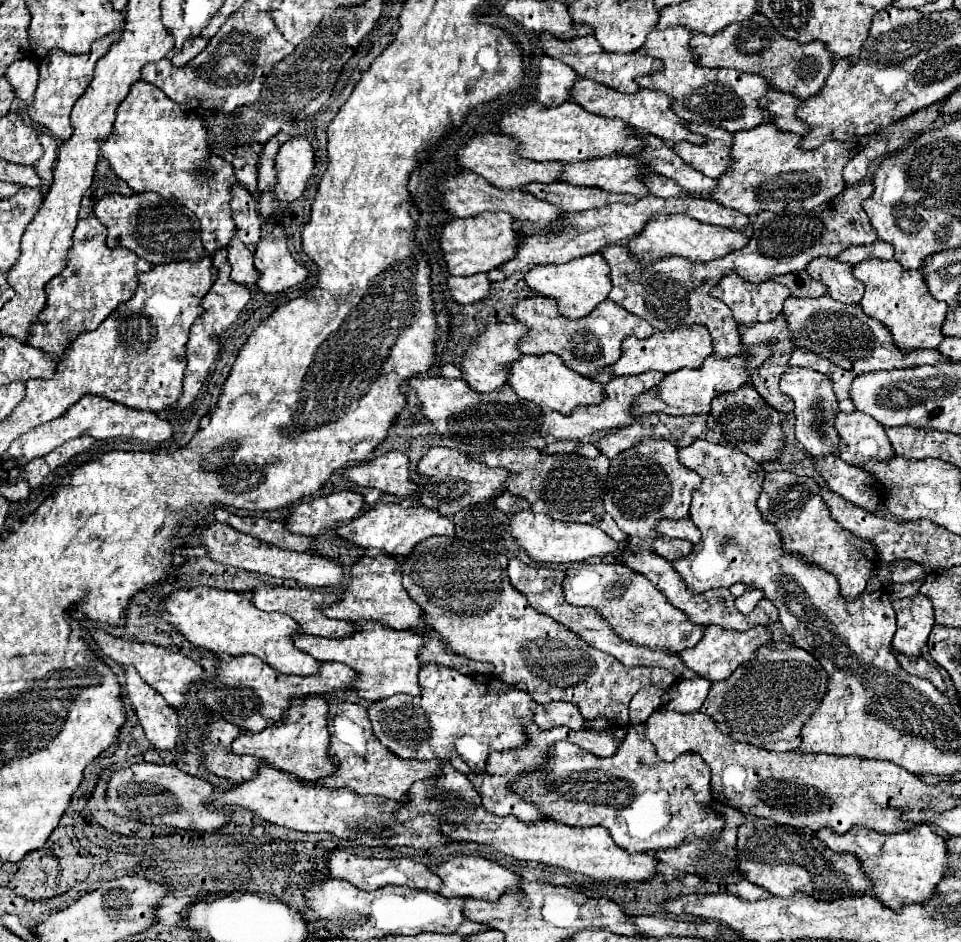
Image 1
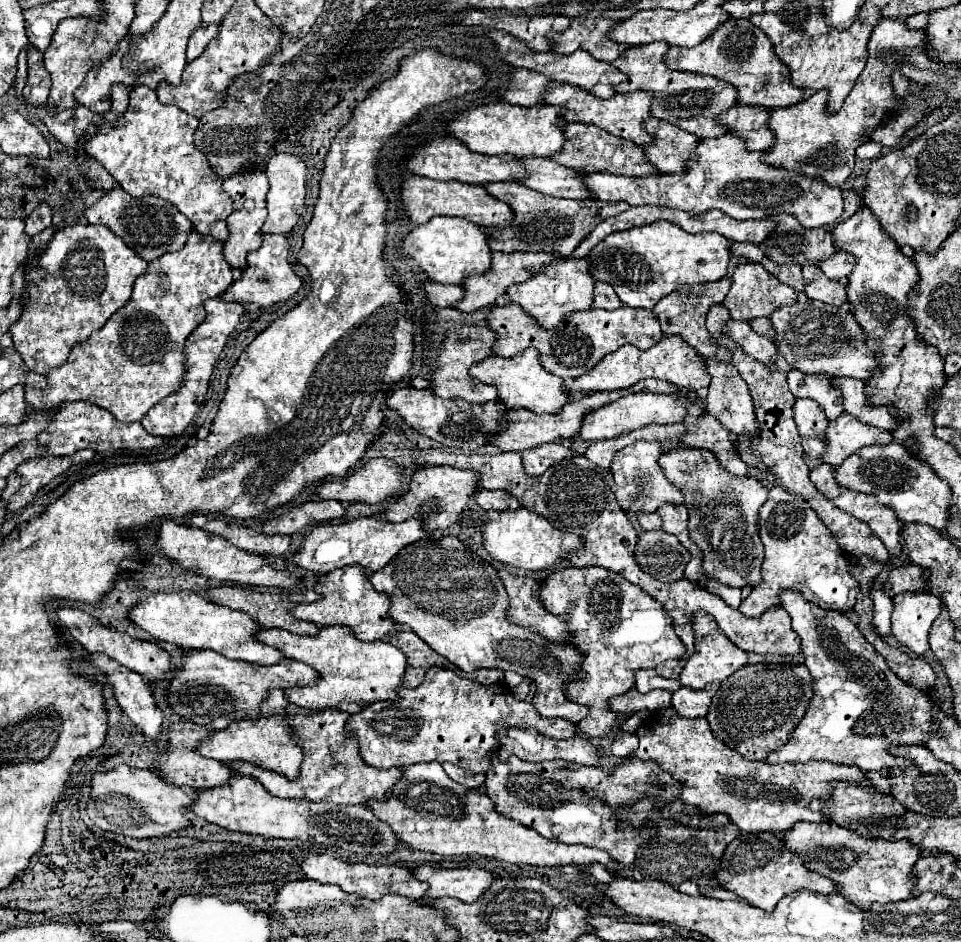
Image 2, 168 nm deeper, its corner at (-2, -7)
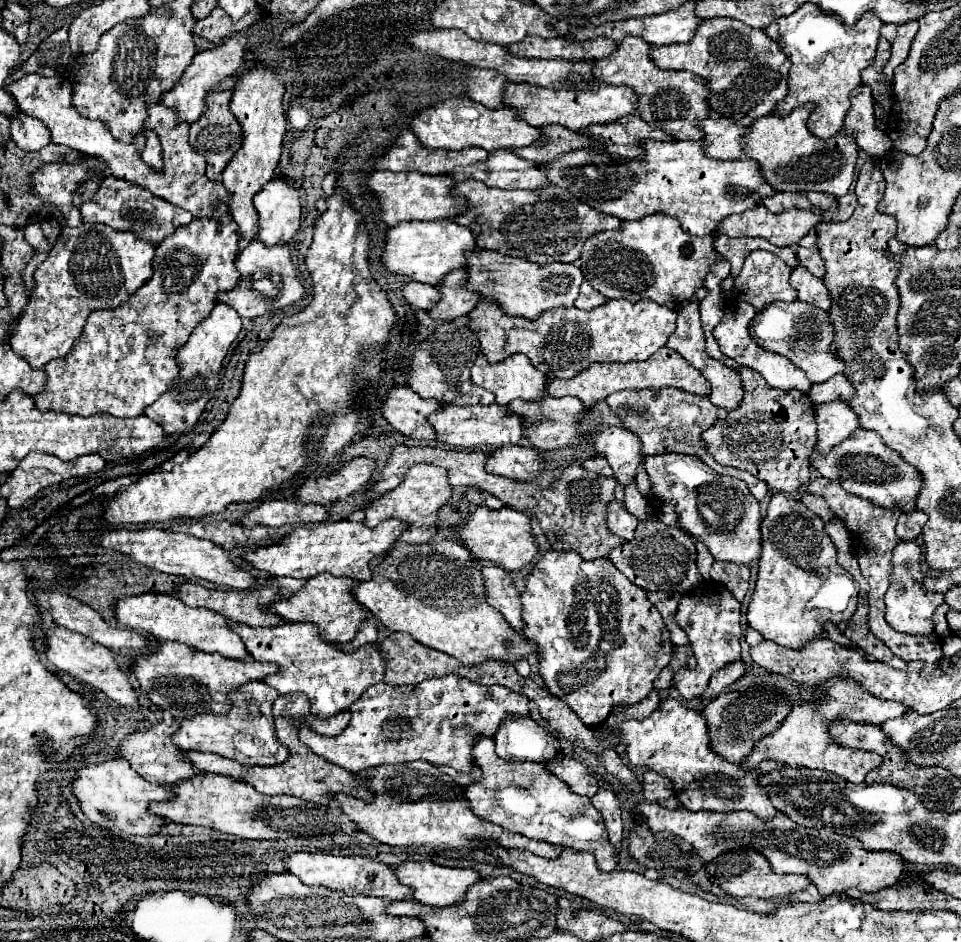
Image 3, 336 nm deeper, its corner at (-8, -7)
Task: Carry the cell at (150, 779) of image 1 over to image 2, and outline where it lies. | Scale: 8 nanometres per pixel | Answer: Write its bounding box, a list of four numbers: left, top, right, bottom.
[88,764,194,838]

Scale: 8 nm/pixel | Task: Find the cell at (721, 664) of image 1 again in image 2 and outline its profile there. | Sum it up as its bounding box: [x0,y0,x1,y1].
[680,614,748,690]

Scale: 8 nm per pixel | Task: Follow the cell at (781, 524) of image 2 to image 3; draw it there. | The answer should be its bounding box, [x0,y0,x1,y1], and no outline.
[746,494,858,650]

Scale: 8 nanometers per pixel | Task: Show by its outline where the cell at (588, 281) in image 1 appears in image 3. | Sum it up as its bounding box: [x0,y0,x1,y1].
[464,250,584,318]

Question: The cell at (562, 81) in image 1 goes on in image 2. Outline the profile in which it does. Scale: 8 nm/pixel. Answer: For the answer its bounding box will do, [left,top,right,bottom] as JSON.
[504,68,554,106]

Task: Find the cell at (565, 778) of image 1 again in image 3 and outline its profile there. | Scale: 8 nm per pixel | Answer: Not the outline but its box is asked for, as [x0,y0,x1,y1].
[464,736,618,872]

